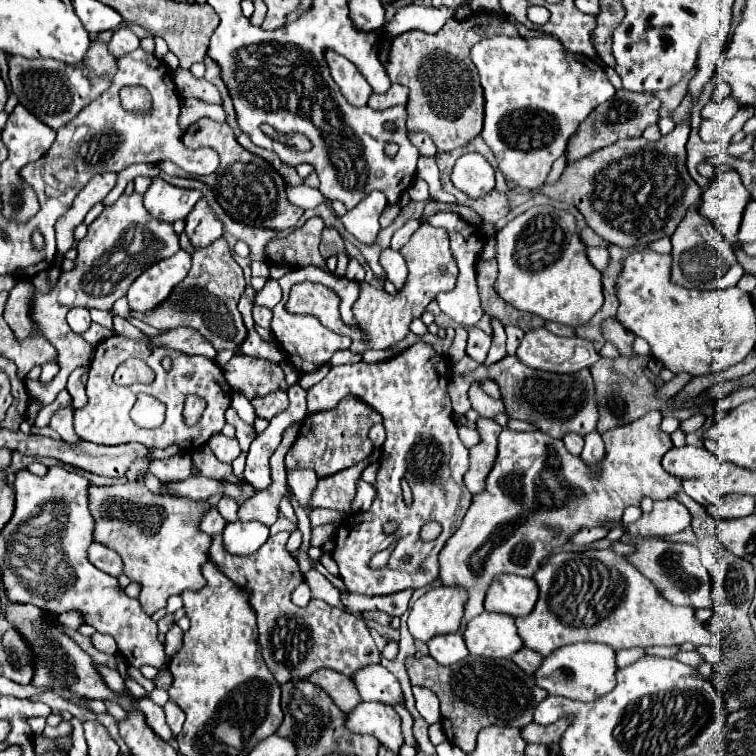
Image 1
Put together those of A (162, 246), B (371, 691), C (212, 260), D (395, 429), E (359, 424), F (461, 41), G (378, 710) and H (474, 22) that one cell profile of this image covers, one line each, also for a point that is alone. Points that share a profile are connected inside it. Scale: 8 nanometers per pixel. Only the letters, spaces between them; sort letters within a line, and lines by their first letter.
A
B
C
D
E
F H
G

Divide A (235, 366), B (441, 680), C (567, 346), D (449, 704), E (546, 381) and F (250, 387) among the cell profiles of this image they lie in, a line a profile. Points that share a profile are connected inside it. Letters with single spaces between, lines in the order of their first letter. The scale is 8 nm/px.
A F
B D
C
E

